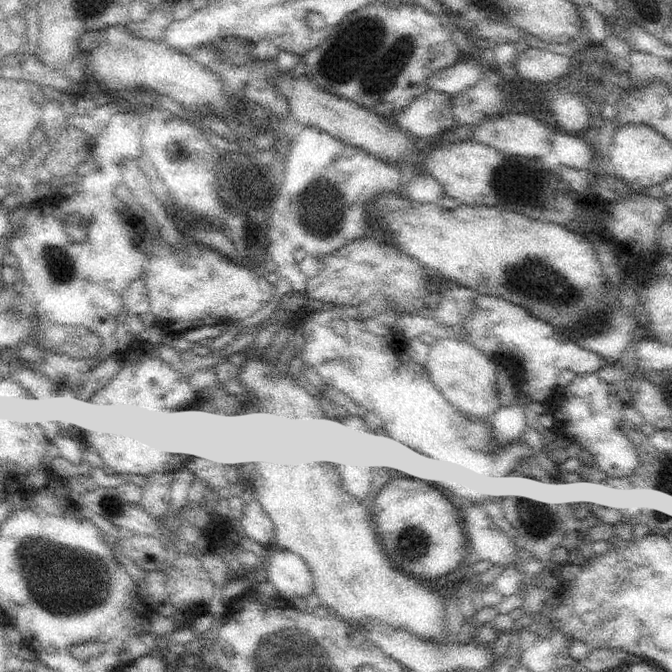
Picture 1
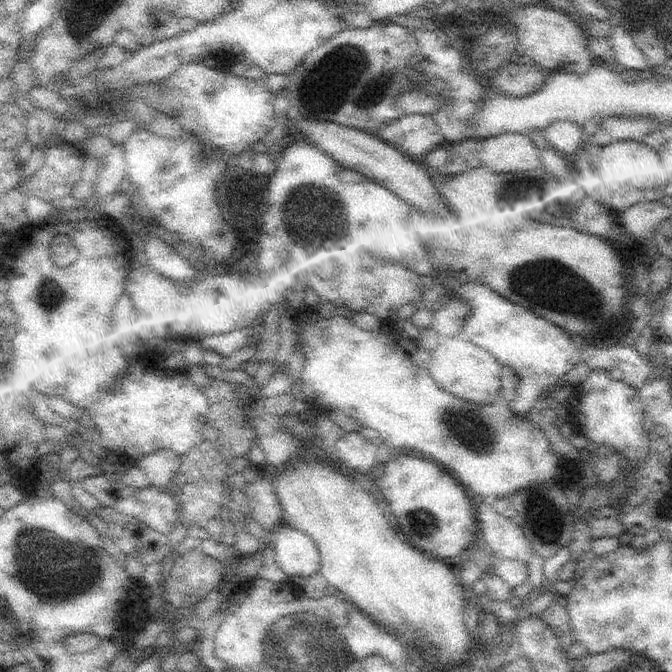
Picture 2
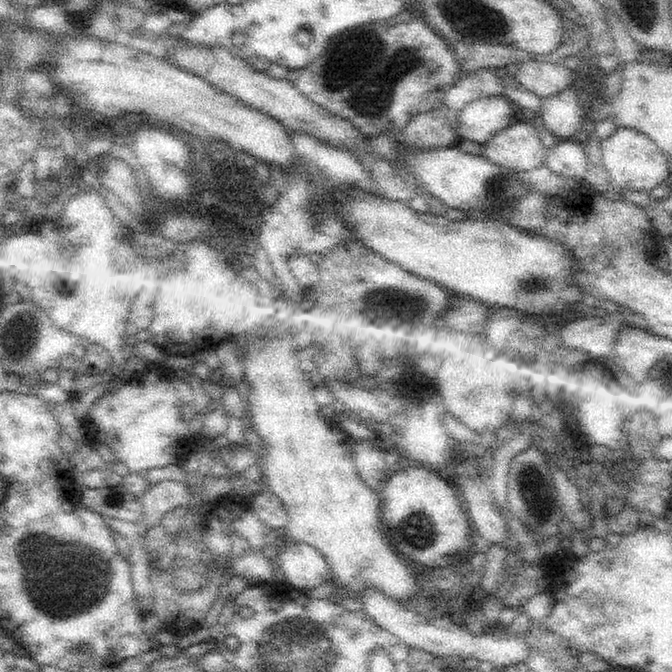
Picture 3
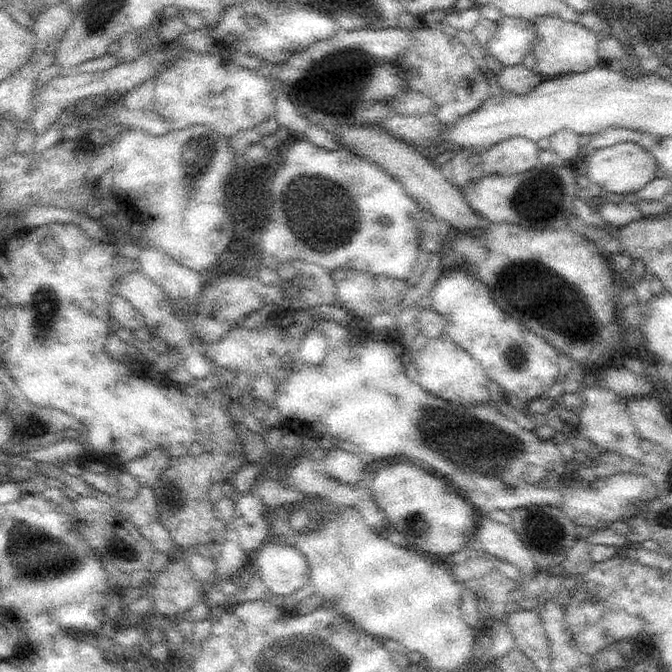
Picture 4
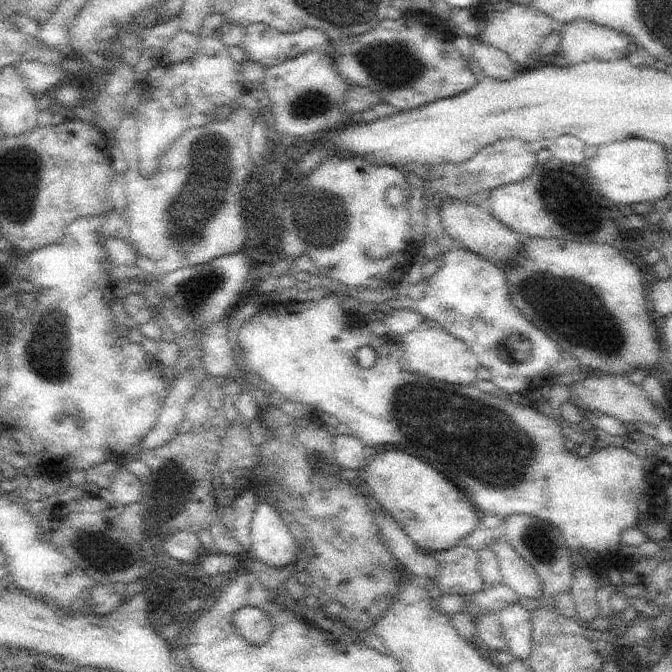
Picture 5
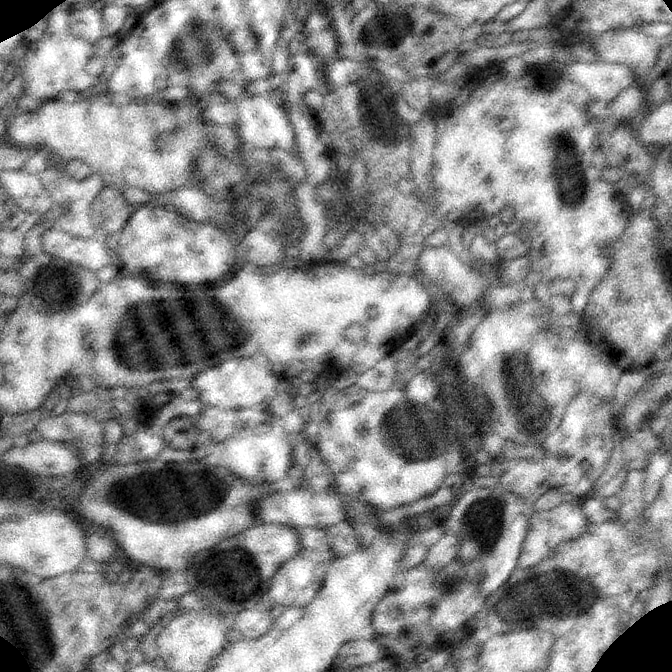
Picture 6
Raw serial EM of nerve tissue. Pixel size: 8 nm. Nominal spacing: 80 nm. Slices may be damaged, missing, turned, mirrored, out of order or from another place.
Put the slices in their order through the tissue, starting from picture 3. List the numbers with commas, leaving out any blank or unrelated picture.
3, 1, 2, 4, 6, 5

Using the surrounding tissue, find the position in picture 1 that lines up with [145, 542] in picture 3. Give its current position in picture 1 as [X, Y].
[144, 548]

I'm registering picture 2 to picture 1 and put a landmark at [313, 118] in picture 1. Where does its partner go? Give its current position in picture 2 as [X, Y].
[302, 135]

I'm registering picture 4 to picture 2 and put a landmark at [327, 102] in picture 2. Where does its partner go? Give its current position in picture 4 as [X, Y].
[338, 96]

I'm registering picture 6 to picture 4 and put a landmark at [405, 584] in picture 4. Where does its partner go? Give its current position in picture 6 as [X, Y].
[147, 163]

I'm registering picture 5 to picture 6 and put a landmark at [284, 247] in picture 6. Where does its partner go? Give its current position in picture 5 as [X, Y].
[325, 443]

